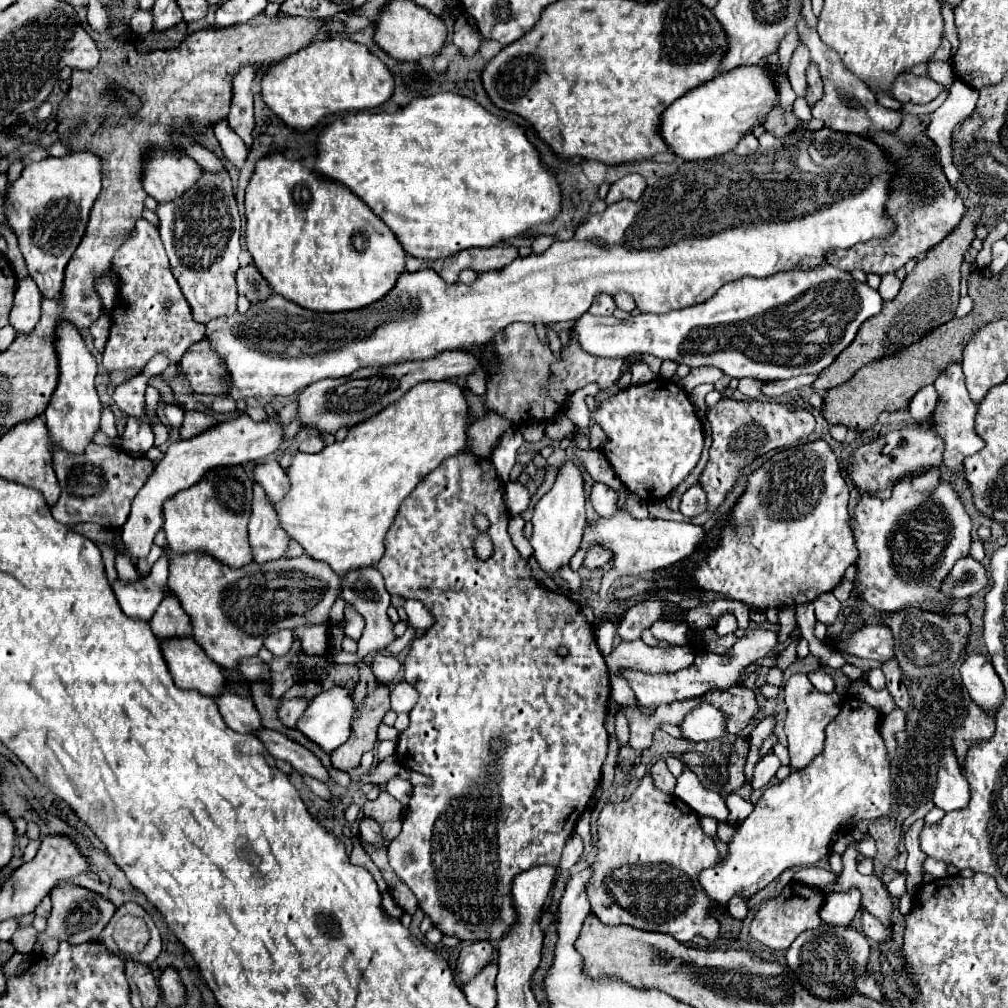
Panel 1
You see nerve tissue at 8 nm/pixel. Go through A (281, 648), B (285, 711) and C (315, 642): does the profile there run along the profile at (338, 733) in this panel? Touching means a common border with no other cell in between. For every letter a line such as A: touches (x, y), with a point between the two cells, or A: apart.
A: apart
B: touches (300, 716)
C: apart

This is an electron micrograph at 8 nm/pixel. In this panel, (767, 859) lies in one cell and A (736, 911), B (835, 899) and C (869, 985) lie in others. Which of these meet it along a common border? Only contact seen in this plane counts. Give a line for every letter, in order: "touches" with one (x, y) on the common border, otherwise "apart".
A: touches (738, 896)
B: apart
C: apart

